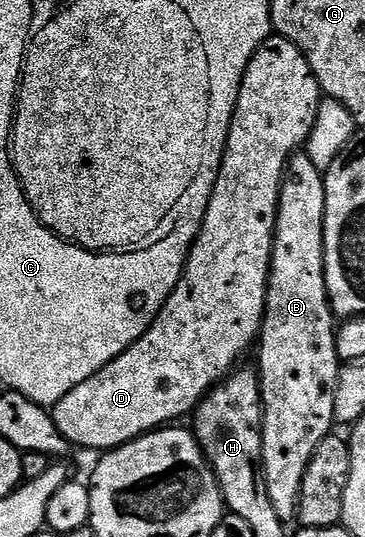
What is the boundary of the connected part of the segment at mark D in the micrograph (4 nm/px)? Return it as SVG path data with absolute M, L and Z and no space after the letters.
M279 35L267 37L258 47L256 54L250 59L250 63L244 72L242 87L236 100L236 109L232 112L232 124L228 126L228 142L224 148L224 157L220 161L220 170L216 176L214 191L210 195L206 219L202 223L198 239L192 245L188 262L184 265L184 273L180 276L180 282L177 283L174 291L166 299L166 303L160 308L160 313L154 319L152 326L125 353L118 355L109 365L102 367L102 371L98 371L90 379L86 379L86 383L78 383L78 387L74 387L74 391L65 395L51 410L58 431L62 431L62 435L68 441L69 446L81 445L84 449L100 449L99 451L117 449L118 446L130 443L135 437L140 437L143 433L151 433L153 429L168 427L179 422L176 420L179 417L186 416L187 413L189 416L199 405L201 399L237 368L238 362L236 360L251 345L253 348L257 344L260 324L264 321L268 272L272 266L272 240L276 237L276 212L278 212L278 203L280 202L280 184L284 182L284 174L292 154L301 152L307 146L308 139L314 131L314 123L318 119L321 100L320 84L316 76L312 74L312 68L306 59L306 55L302 55L302 51L294 43L290 43L290 39Z

